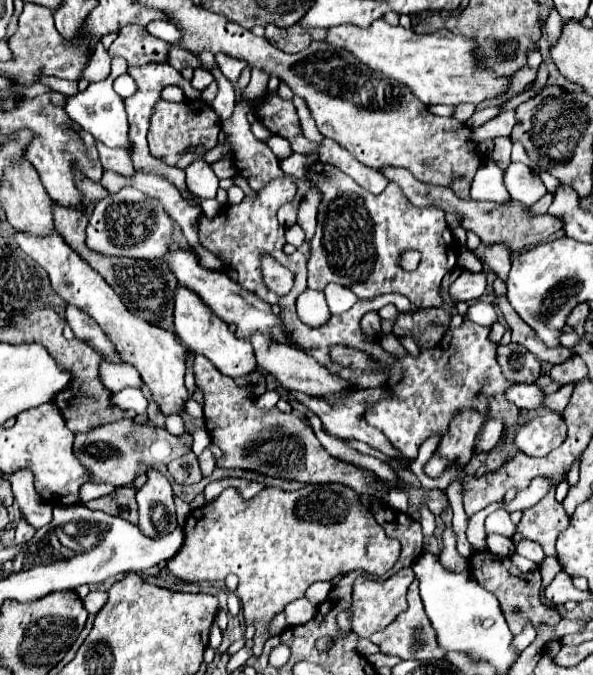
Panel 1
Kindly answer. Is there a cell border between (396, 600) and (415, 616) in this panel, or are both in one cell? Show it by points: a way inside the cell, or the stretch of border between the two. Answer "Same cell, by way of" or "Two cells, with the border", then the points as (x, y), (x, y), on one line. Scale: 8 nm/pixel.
Two cells, with the border (370, 639), (370, 636), (386, 629), (402, 612), (407, 610), (407, 591), (410, 584), (416, 578)

